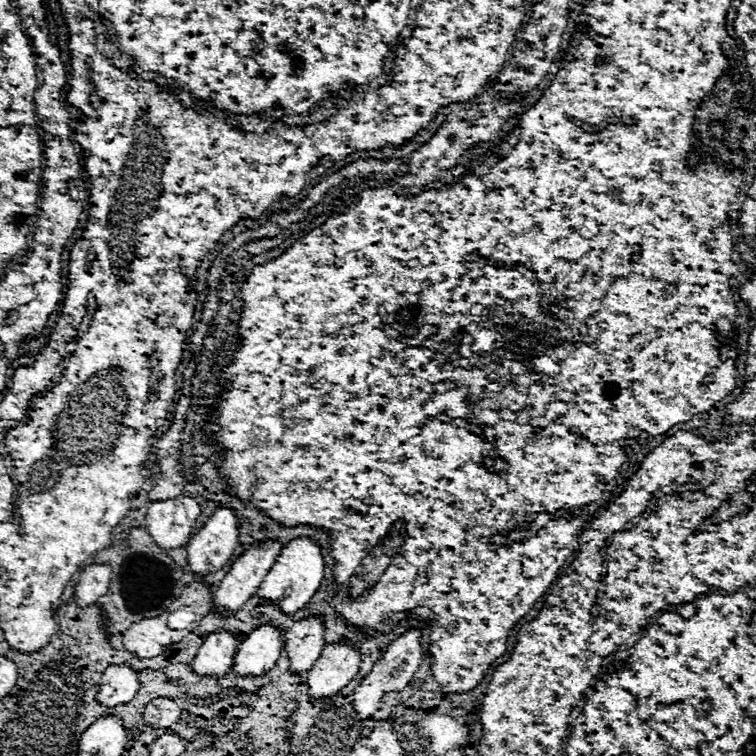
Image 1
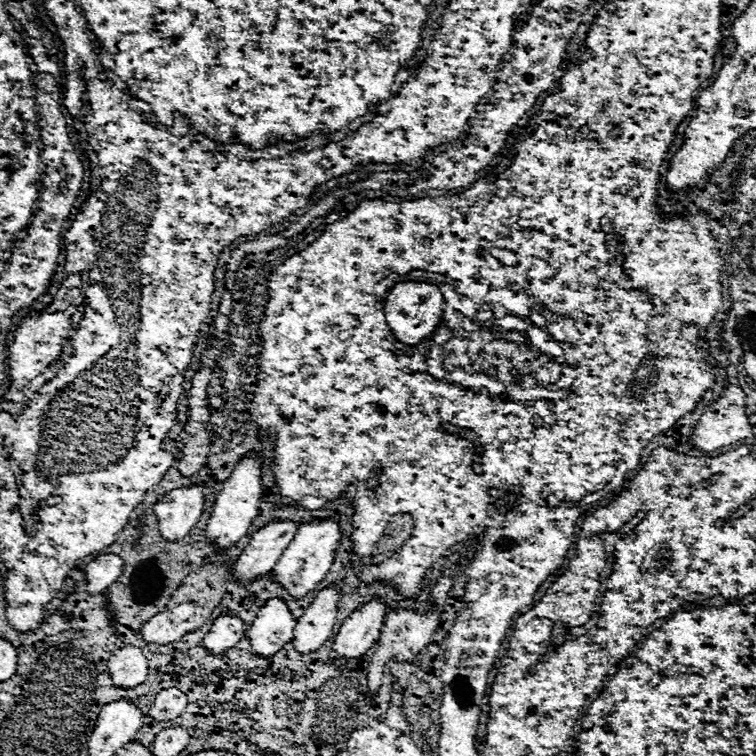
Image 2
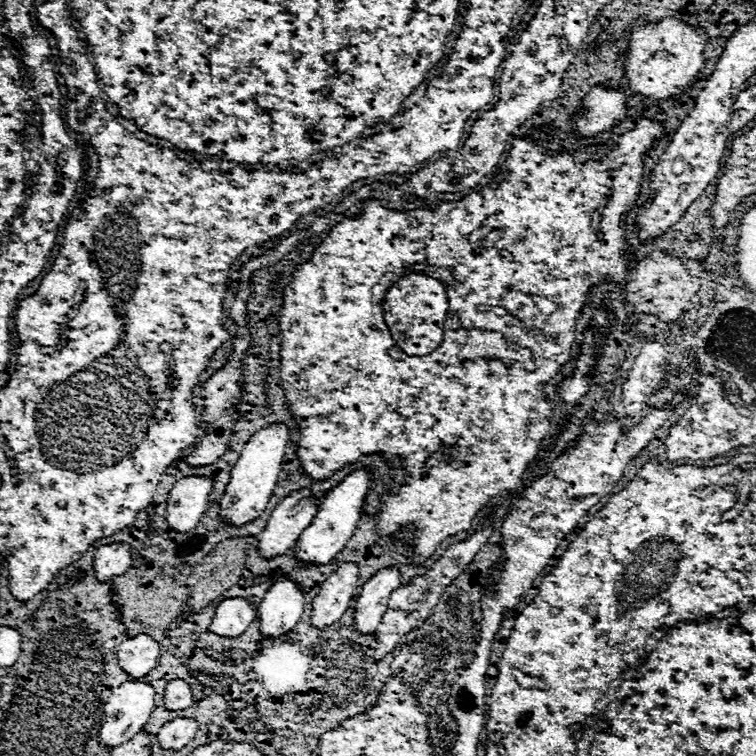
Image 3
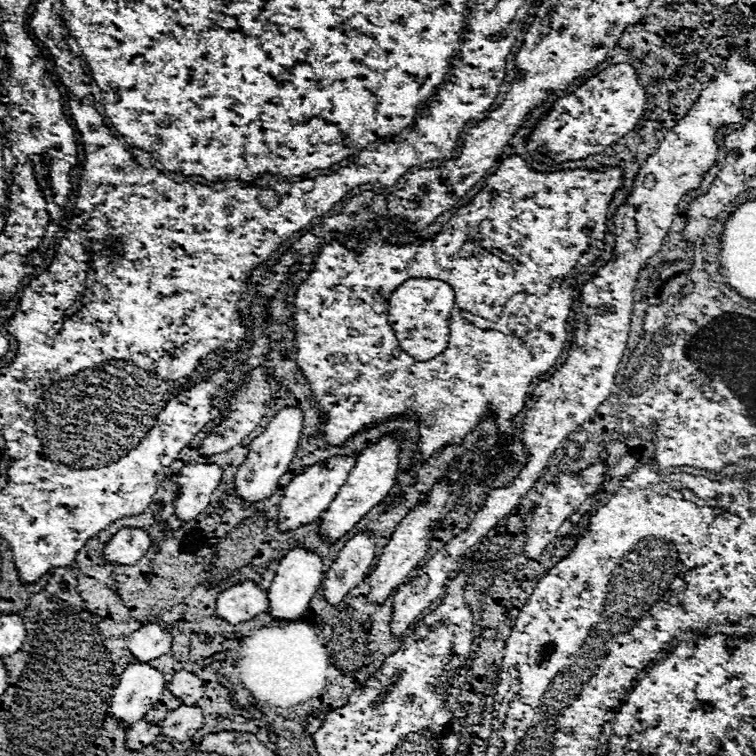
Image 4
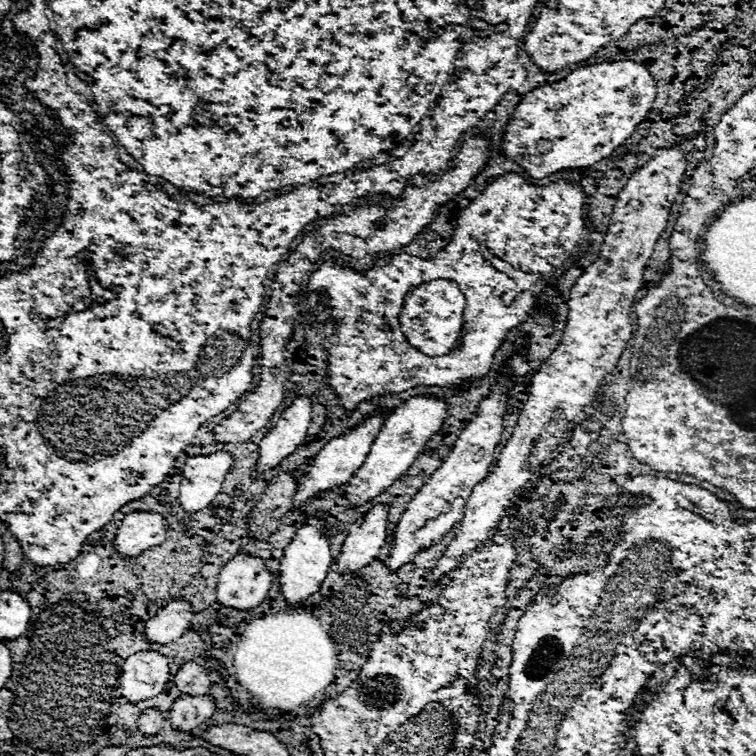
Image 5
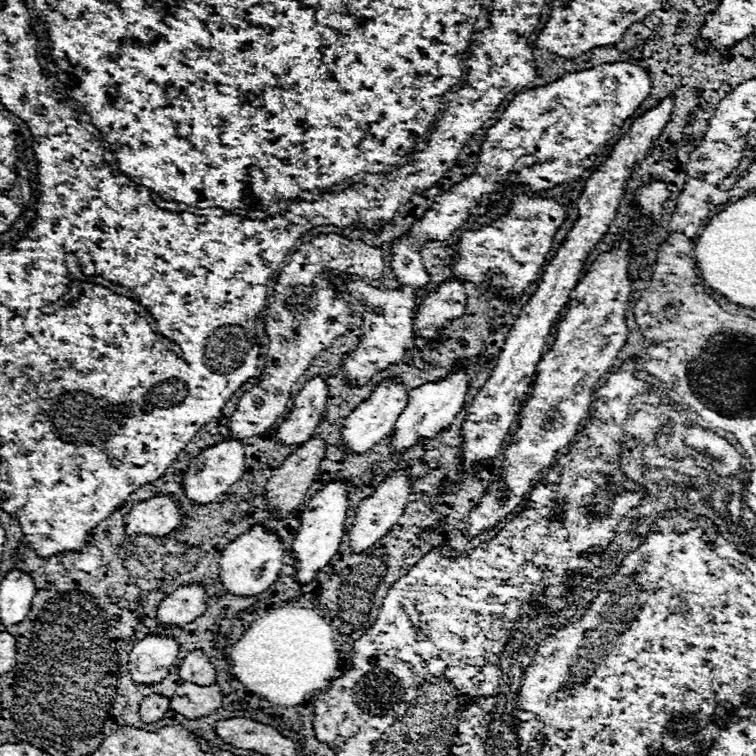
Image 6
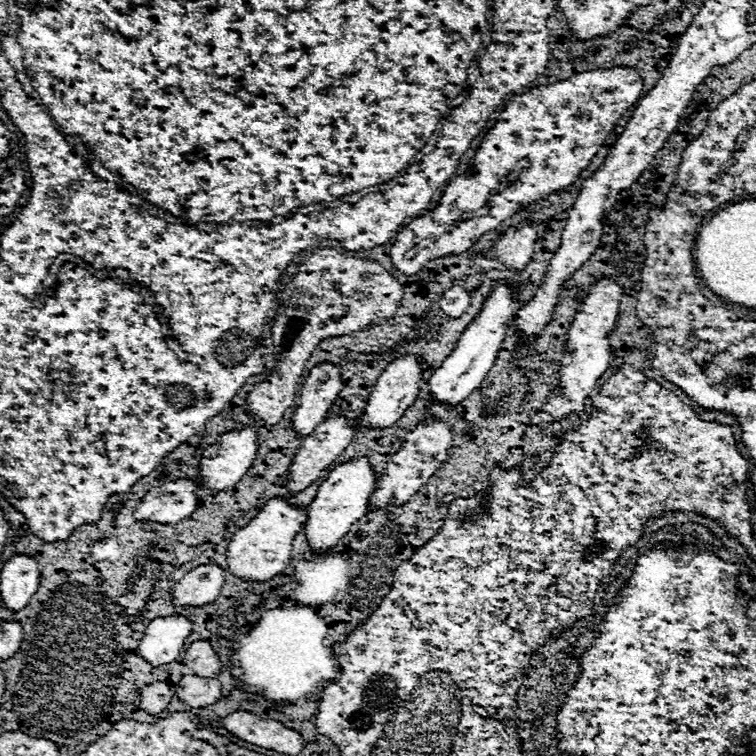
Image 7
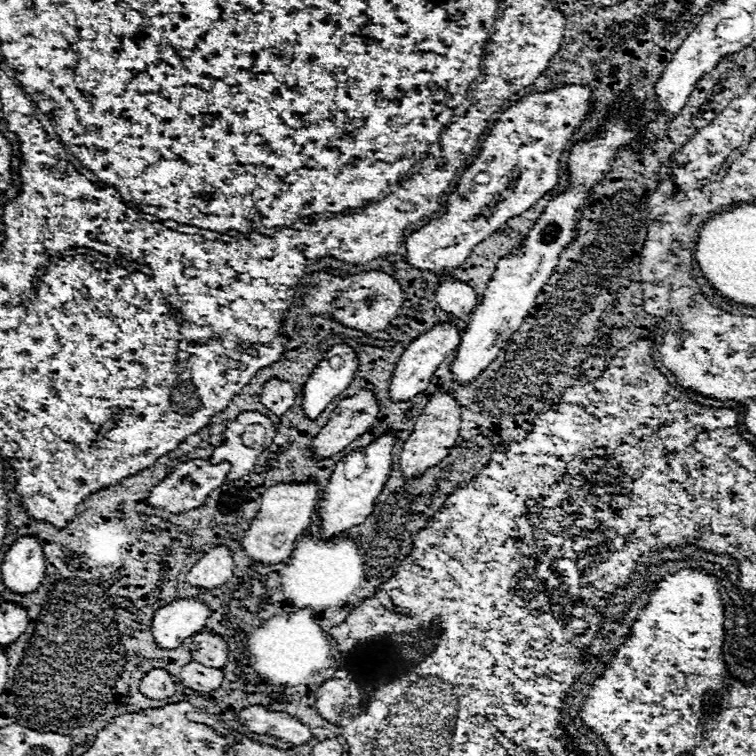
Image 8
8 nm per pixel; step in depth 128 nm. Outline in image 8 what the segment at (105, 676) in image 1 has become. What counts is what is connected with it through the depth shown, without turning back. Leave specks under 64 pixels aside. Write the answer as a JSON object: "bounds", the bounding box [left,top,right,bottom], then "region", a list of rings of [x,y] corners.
{"bounds":[186,544,234,588],"region":[[[220,544],[216,548],[210,548],[196,562],[196,566],[186,576],[186,582],[192,586],[214,588],[214,586],[226,582],[232,576],[232,570],[234,570],[232,548],[228,544]]]}

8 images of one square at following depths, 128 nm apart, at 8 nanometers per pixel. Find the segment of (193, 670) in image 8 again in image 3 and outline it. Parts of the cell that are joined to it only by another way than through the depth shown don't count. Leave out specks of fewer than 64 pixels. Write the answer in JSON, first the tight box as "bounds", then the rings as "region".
{"bounds":[158,718,198,750],"region":[[[174,718],[160,728],[158,740],[166,750],[180,750],[196,736],[196,732],[198,722],[194,718]]]}

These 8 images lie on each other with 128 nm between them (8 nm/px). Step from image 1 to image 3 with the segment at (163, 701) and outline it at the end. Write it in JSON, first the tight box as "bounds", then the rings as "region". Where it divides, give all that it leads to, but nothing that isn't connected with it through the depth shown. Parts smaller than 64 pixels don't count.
{"bounds":[164,680,194,710],"region":[[[184,680],[168,682],[166,692],[164,692],[164,706],[168,710],[184,710],[184,708],[192,706],[192,702],[194,702],[192,688]]]}

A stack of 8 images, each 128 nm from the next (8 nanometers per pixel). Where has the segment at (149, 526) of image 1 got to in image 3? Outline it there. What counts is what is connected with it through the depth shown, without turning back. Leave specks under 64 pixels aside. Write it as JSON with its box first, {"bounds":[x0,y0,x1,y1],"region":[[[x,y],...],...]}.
{"bounds":[166,476,212,532],"region":[[[184,476],[172,486],[166,502],[166,520],[174,530],[188,532],[200,522],[208,508],[212,484],[208,476]]]}

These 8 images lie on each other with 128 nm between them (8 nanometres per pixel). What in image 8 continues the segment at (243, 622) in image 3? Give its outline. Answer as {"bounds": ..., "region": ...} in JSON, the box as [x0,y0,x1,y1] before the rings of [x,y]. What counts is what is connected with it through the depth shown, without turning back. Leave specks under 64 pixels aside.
{"bounds":[240,480,318,564],"region":[[[306,480],[300,484],[280,482],[280,484],[272,486],[270,490],[266,490],[262,496],[260,510],[258,510],[256,518],[252,520],[250,528],[246,530],[244,540],[240,542],[246,550],[246,554],[252,560],[258,560],[264,564],[276,564],[276,562],[286,560],[294,548],[294,540],[310,524],[310,518],[316,510],[316,502],[318,502],[318,486],[314,480]]]}

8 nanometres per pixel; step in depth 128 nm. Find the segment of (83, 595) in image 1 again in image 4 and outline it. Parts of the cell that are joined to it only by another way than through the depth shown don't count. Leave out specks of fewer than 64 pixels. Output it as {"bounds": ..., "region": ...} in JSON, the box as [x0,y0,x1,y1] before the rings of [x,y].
{"bounds":[104,528,152,564],"region":[[[144,528],[118,530],[104,548],[104,558],[116,564],[136,564],[152,546],[152,540]]]}

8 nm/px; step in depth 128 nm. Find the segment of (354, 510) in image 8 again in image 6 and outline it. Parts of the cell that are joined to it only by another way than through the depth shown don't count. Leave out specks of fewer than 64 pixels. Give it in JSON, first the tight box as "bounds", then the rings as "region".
{"bounds":[292,478,348,584],"region":[[[340,478],[330,480],[324,484],[316,494],[306,502],[306,510],[302,512],[302,522],[296,534],[296,540],[292,542],[292,552],[296,556],[296,580],[306,584],[314,580],[316,572],[324,568],[332,556],[336,554],[342,536],[344,536],[344,522],[348,512],[348,486]]]}

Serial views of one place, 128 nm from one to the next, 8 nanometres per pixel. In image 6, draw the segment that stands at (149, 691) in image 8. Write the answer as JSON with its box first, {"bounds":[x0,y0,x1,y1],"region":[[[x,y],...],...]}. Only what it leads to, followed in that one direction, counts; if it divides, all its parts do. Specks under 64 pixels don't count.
{"bounds":[140,694,170,724],"region":[[[150,694],[140,702],[140,718],[146,724],[164,718],[164,714],[168,710],[170,710],[170,698],[166,698],[162,694]]]}

